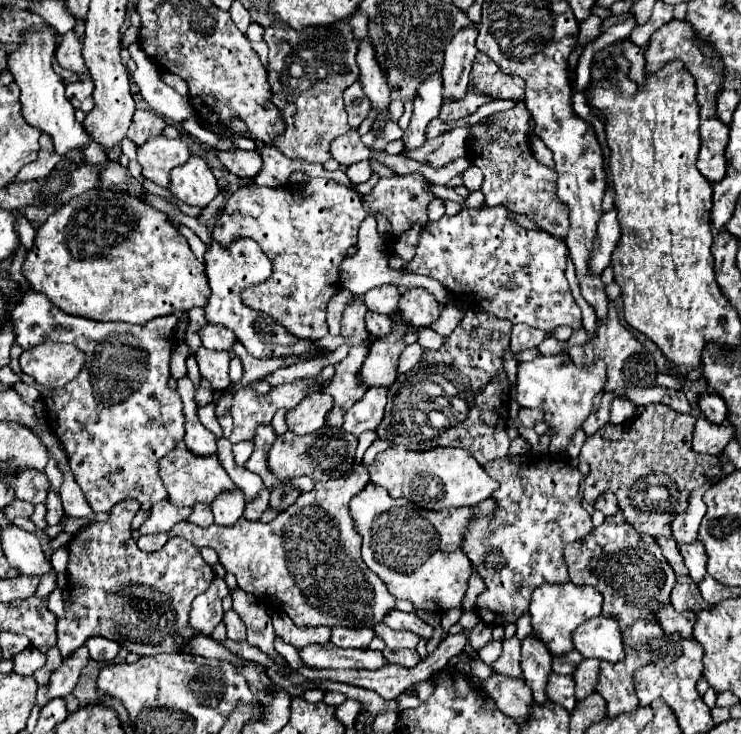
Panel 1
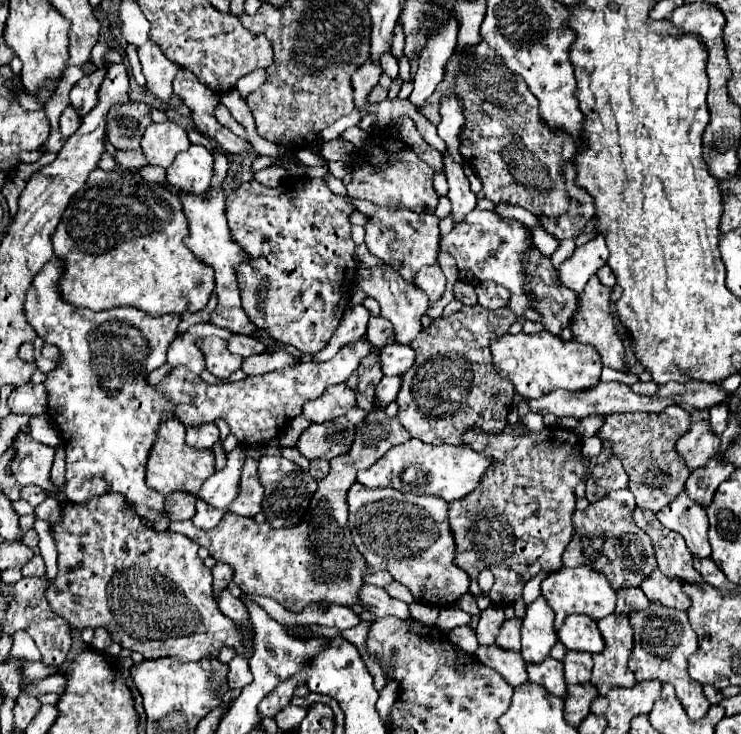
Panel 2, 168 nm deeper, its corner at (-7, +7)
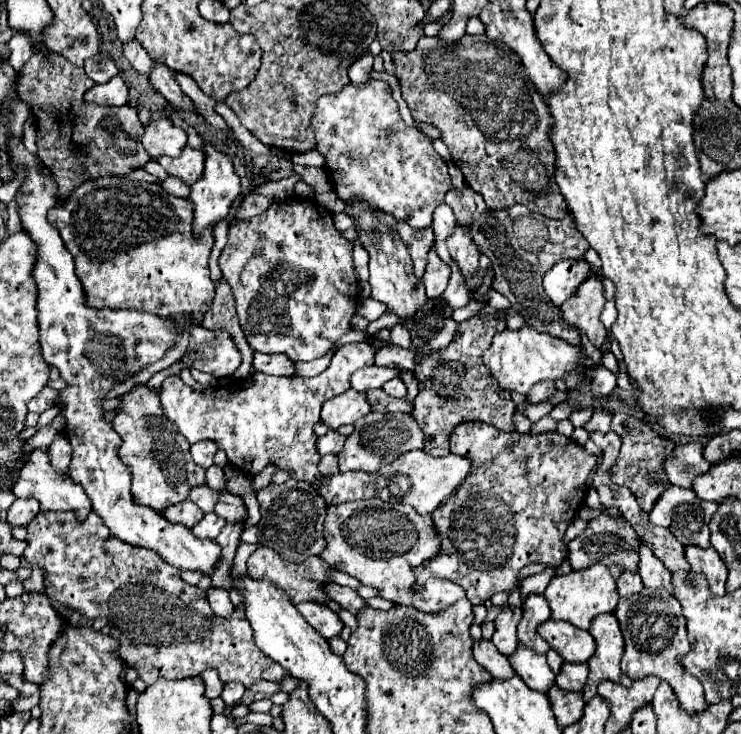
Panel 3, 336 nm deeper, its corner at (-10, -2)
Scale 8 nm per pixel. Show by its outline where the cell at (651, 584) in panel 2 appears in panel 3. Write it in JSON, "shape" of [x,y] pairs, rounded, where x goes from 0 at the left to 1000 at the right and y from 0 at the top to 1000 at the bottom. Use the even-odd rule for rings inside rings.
{"shape":[[[864,743],[864,778],[861,781],[866,786],[869,800],[899,802],[901,808],[907,808],[907,794],[904,794],[907,781],[891,767],[891,762],[872,743]]]}

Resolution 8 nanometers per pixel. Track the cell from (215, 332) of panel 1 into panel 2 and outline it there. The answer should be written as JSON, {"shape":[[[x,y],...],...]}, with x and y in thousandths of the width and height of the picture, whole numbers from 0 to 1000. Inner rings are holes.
{"shape":[[[314,455],[312,460],[306,460],[306,474],[314,480],[314,482],[323,482],[328,488],[339,485],[339,482],[347,482],[347,480],[358,480],[358,469],[352,469],[347,460],[341,458],[333,458],[333,455]]]}

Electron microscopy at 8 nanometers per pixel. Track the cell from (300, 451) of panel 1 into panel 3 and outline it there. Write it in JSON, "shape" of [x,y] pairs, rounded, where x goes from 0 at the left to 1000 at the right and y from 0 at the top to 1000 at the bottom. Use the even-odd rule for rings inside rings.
{"shape":[[[445,587],[437,595],[429,595],[426,609],[429,609],[432,620],[443,620],[443,617],[459,617],[464,604],[467,604],[464,593],[459,593],[456,587]]]}

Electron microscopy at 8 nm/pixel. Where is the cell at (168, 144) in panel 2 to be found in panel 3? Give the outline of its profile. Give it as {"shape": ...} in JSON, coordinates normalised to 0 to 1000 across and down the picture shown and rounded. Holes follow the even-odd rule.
{"shape":[[[229,159],[205,162],[197,170],[197,181],[192,187],[192,198],[205,217],[216,211],[240,214],[254,195],[254,184],[246,173],[238,173]]]}

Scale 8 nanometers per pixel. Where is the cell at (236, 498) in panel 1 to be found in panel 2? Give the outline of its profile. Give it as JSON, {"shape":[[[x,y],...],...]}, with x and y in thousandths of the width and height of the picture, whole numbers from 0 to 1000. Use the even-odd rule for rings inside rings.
{"shape":[[[325,610],[312,613],[306,619],[306,635],[301,640],[293,640],[287,649],[277,654],[277,659],[271,662],[269,678],[274,678],[279,687],[301,698],[309,698],[314,678],[320,678],[328,629],[331,629],[331,616]]]}

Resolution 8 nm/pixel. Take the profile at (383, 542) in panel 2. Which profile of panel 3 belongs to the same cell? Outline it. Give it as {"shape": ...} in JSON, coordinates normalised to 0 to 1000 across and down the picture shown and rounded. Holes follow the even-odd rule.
{"shape":[[[470,683],[443,691],[437,710],[437,734],[440,748],[432,759],[456,778],[480,786],[489,797],[510,802],[510,813],[529,822],[556,824],[575,835],[591,835],[613,824],[629,808],[621,797],[599,789],[578,789],[570,805],[561,805],[561,786],[556,772],[564,772],[570,764],[583,762],[594,751],[594,734],[588,729],[580,702],[564,702],[553,688],[532,683]]]}

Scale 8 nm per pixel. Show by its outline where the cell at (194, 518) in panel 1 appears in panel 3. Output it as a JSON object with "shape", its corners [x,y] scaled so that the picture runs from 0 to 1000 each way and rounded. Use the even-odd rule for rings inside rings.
{"shape":[[[278,699],[275,707],[259,721],[265,732],[281,732],[281,734],[291,734],[297,721],[305,715],[302,707],[297,707],[291,699]]]}

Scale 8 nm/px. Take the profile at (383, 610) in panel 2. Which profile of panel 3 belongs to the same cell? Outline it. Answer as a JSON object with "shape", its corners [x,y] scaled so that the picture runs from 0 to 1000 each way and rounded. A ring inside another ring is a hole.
{"shape":[[[443,794],[443,800],[437,800],[437,805],[443,805],[443,813],[448,819],[453,819],[459,827],[470,830],[478,838],[494,824],[491,816],[478,802],[472,802],[472,800],[459,800],[453,794]]]}

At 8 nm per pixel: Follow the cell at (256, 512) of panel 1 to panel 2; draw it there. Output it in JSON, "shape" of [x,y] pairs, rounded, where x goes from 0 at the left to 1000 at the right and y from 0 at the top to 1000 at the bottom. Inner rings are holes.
{"shape":[[[333,624],[325,646],[325,673],[312,687],[309,698],[325,703],[344,703],[352,695],[352,684],[355,684],[355,662],[347,651],[347,627]]]}

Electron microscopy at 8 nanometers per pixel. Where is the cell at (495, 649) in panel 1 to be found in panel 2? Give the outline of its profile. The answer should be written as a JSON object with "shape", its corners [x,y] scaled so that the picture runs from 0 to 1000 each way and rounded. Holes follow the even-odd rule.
{"shape":[[[660,826],[649,834],[646,853],[644,853],[644,872],[649,880],[665,880],[671,872],[671,864],[682,847],[679,831],[671,826]]]}

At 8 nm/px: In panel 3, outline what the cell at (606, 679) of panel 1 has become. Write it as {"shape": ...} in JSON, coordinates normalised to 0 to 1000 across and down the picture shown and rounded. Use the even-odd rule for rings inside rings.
{"shape":[[[804,838],[794,862],[804,873],[804,887],[794,898],[794,928],[785,941],[785,952],[796,955],[804,947],[804,933],[812,925],[837,931],[837,895],[842,890],[842,871],[829,838]]]}

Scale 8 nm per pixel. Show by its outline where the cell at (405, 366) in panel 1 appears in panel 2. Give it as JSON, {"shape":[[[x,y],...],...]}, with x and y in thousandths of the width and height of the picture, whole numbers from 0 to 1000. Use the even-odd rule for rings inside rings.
{"shape":[[[520,471],[514,474],[514,501],[520,512],[541,512],[560,493],[560,477],[555,471]]]}

